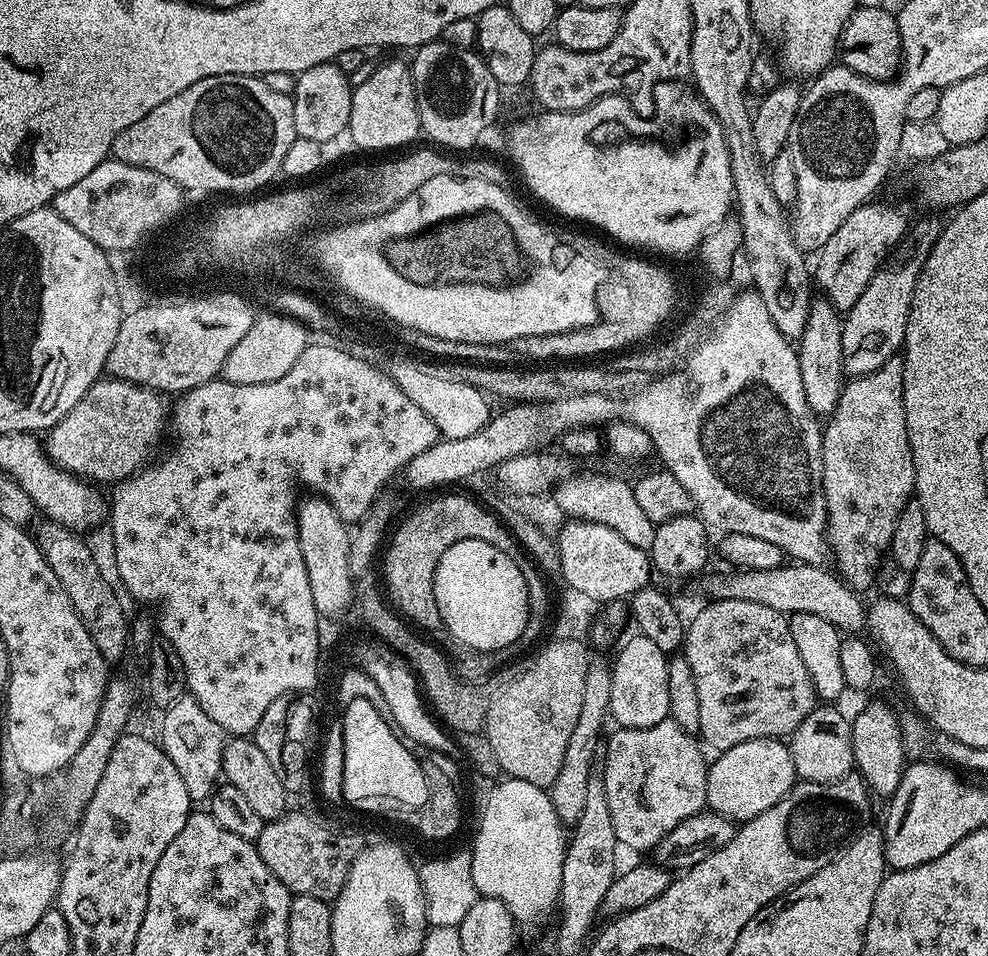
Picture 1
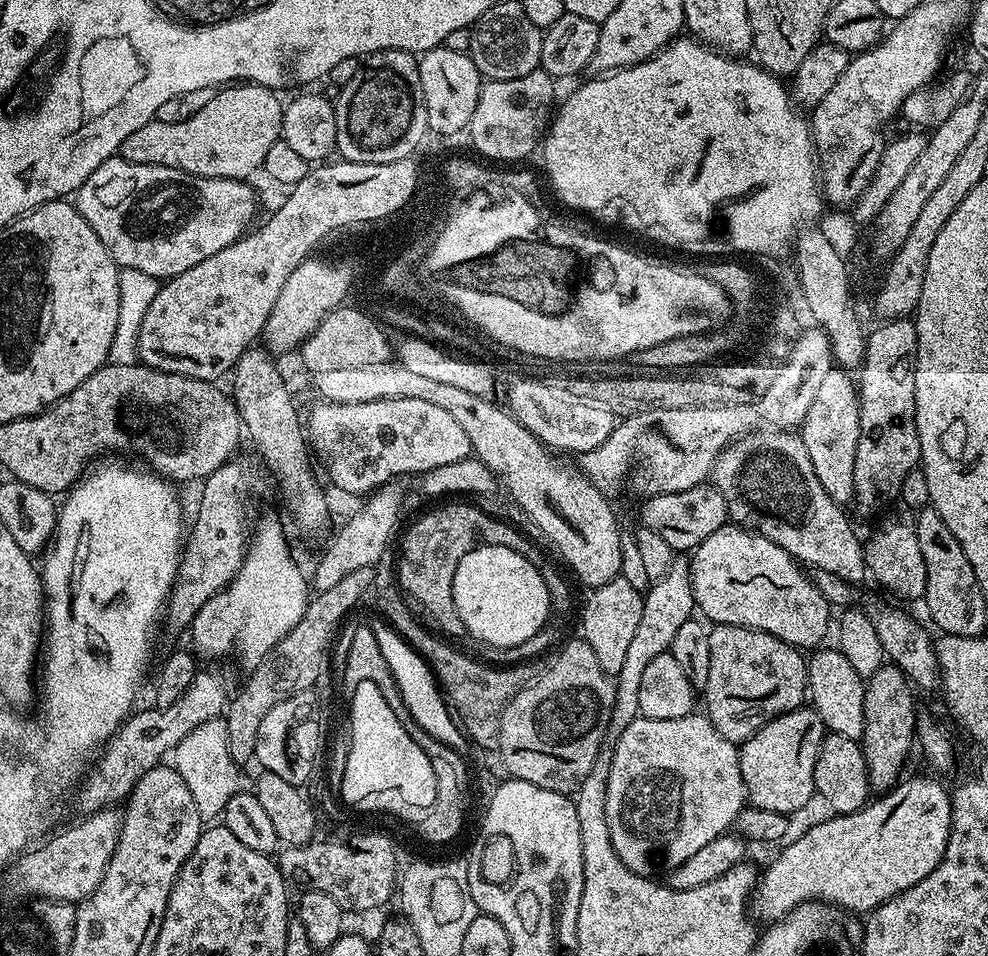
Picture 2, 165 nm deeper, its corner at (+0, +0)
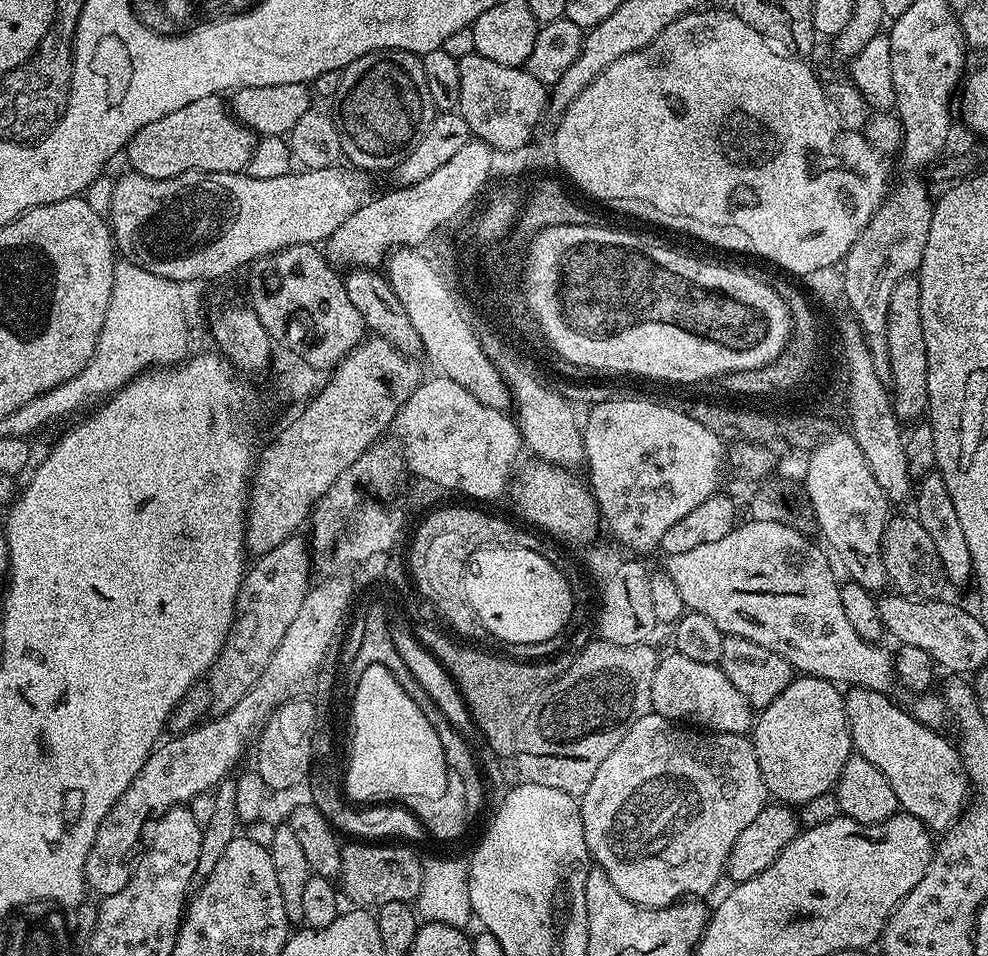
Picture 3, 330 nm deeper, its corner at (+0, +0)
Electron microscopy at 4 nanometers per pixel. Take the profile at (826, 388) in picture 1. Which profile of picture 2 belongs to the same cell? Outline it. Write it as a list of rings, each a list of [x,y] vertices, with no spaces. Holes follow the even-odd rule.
[[[833,366],[830,374],[822,381],[813,405],[806,412],[804,423],[800,425],[798,434],[810,453],[810,463],[814,465],[814,474],[818,474],[818,482],[822,482],[822,490],[834,498],[841,506],[853,503],[854,490],[854,454],[858,454],[858,438],[860,437],[860,397],[855,381],[847,371]]]

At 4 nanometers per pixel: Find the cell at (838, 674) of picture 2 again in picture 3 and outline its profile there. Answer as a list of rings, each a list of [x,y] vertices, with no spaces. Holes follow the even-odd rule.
[[[849,687],[844,692],[846,718],[855,755],[866,758],[866,762],[878,766],[878,770],[886,774],[886,782],[890,782],[896,795],[896,803],[903,811],[918,818],[918,822],[926,825],[929,832],[943,834],[960,821],[960,815],[964,813],[970,799],[970,785],[964,763],[960,760],[957,745],[953,741],[951,744],[946,737],[940,736],[944,734],[937,729],[928,728],[915,720],[907,707],[899,708],[892,698],[889,693],[869,688]]]

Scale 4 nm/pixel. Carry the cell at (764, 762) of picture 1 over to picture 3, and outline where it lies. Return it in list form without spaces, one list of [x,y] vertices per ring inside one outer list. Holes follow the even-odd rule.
[[[800,674],[793,678],[790,686],[755,717],[750,739],[769,797],[789,806],[833,791],[842,766],[854,755],[844,692],[831,680],[817,676]]]

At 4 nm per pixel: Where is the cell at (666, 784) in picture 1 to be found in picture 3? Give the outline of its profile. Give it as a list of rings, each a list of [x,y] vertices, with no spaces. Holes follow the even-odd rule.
[[[651,711],[647,716],[638,718],[634,726],[630,726],[626,738],[622,738],[622,742],[618,742],[618,746],[614,746],[614,751],[606,757],[606,762],[598,766],[598,774],[594,774],[594,778],[590,781],[590,790],[586,790],[586,794],[579,797],[578,803],[582,830],[586,834],[588,855],[594,861],[595,867],[601,868],[610,878],[610,882],[618,886],[618,894],[622,894],[622,898],[630,898],[630,902],[643,908],[665,908],[685,898],[707,897],[707,892],[719,882],[720,876],[722,880],[725,875],[730,850],[738,834],[742,834],[742,830],[746,830],[746,826],[750,826],[750,822],[758,818],[758,814],[769,800],[768,787],[762,778],[762,770],[758,770],[758,758],[754,754],[752,741],[747,735],[693,730],[691,727],[681,726]]]

